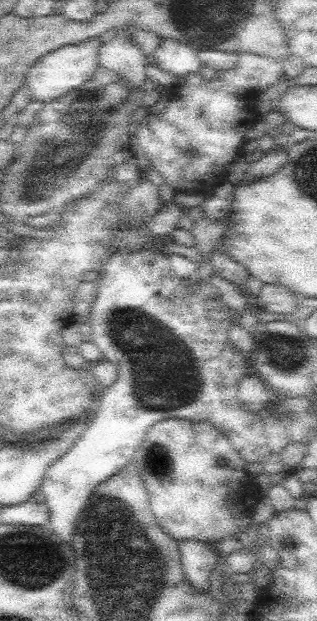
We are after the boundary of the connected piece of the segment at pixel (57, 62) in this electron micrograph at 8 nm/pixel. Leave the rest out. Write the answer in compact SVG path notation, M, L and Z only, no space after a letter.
M92 38L92 40L86 40L84 44L68 44L64 48L44 54L28 68L22 88L28 88L32 102L40 100L40 102L48 104L60 96L64 96L66 92L82 86L94 74L94 70L98 68L98 48L100 46L102 44L98 42L98 38Z

